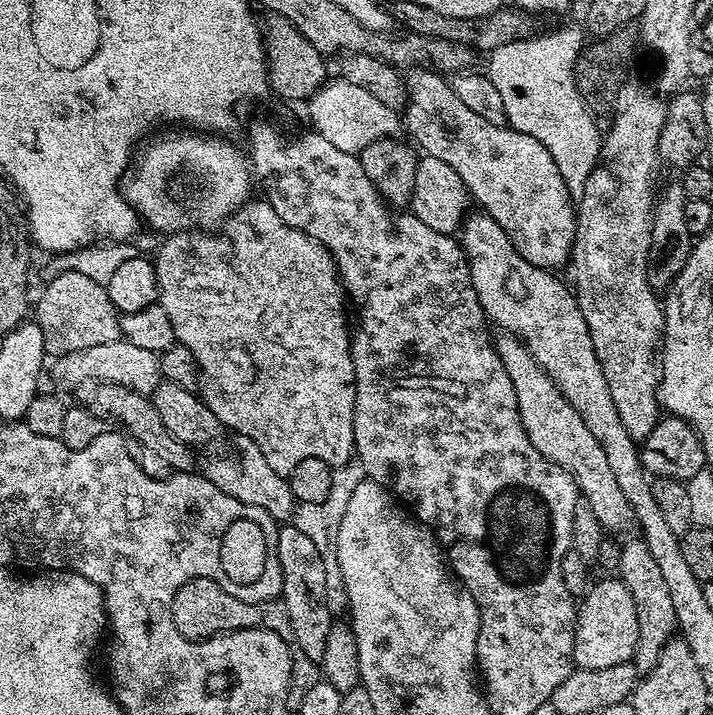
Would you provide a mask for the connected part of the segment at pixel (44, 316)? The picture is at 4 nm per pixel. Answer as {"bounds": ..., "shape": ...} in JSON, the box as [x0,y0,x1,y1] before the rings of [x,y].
{"bounds":[34,272,121,357],"shape":[[[70,272],[58,274],[43,286],[44,293],[34,300],[34,323],[42,330],[44,350],[49,357],[65,356],[121,339],[120,316],[110,302],[105,285]]]}

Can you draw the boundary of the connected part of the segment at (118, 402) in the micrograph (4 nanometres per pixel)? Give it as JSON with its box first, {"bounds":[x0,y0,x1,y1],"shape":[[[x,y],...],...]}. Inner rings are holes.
{"bounds":[90,384,198,473],"shape":[[[101,384],[95,389],[95,392],[96,397],[92,400],[90,412],[97,420],[101,422],[113,420],[114,423],[121,424],[121,426],[116,425],[121,429],[128,428],[127,435],[133,441],[136,439],[146,451],[153,452],[166,467],[172,468],[168,470],[173,473],[190,472],[197,467],[198,460],[192,457],[193,449],[189,445],[178,442],[178,438],[174,438],[174,434],[170,434],[170,430],[166,430],[162,418],[158,418],[158,410],[154,410],[149,397],[117,384]]]}

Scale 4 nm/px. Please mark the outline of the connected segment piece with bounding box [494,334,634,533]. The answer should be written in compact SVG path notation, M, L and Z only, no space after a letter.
M500 334L500 337L495 337L494 347L514 386L520 421L534 450L569 472L576 483L577 493L587 500L590 510L594 510L594 518L598 518L598 522L609 533L626 527L628 523L632 524L634 519L630 503L622 494L621 487L606 462L598 438L594 438L594 434L586 430L586 422L578 414L578 410L574 410L574 406L566 402L552 379L545 374L542 366L538 366L538 362L528 353L518 337Z

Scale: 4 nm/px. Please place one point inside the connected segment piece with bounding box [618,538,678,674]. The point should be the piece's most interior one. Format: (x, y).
(654, 609)

